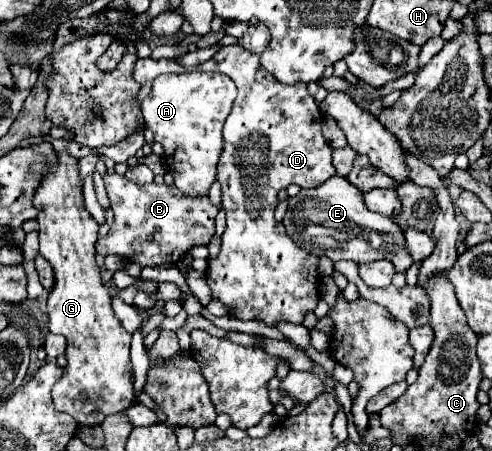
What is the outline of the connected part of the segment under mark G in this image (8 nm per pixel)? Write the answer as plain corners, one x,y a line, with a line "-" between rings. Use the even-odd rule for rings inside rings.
67,152
59,154
57,166
41,180
35,192
35,208
39,210
39,254
49,260
55,270
55,284
49,292
49,330
63,334
69,340
65,376
53,388
53,404
57,410
71,414
79,424
95,426
101,416
117,414
131,406
131,334
125,332
111,310
111,294
101,282
99,268
95,264
97,222
83,206
81,178
77,172
77,160
-
79,392
87,392
87,400
81,408
75,408
-
93,410
99,414
93,416

